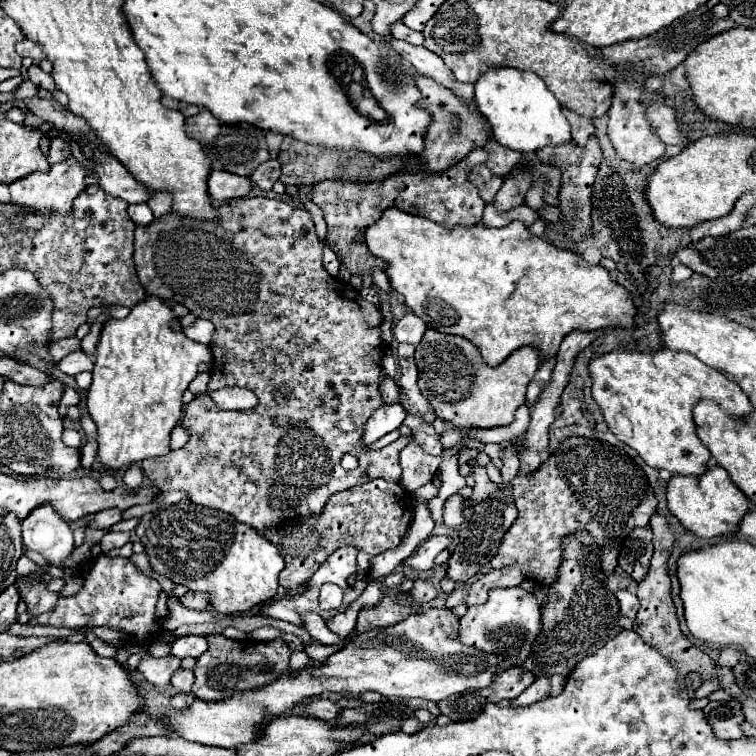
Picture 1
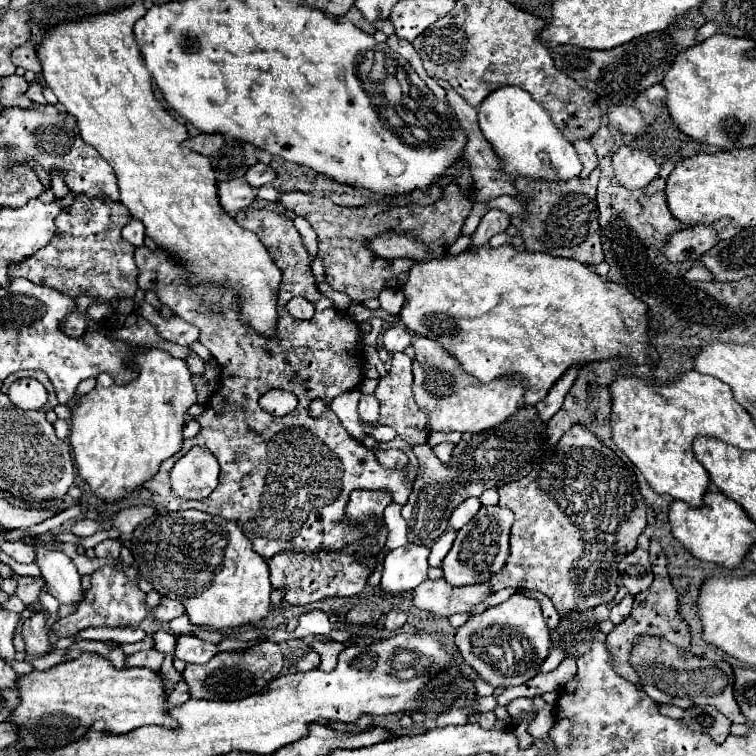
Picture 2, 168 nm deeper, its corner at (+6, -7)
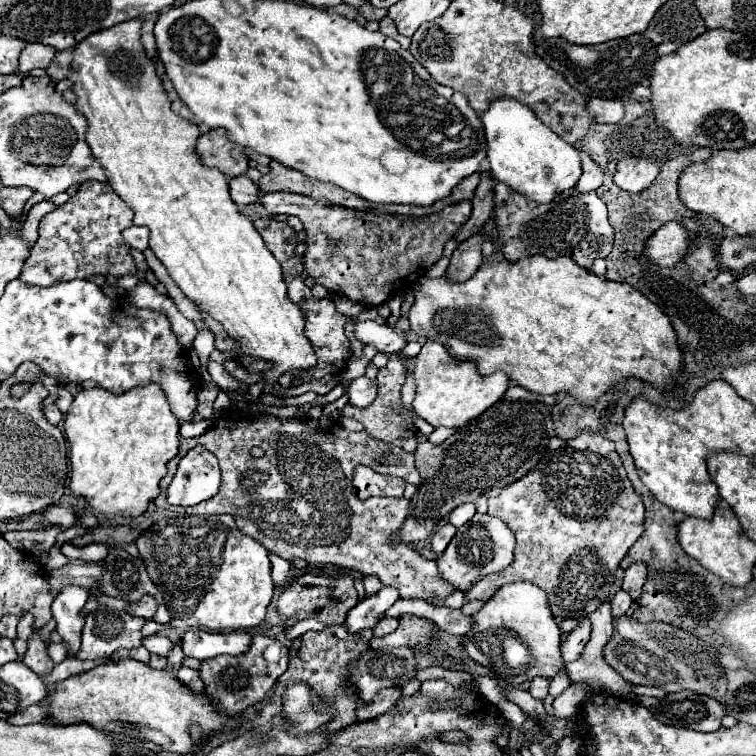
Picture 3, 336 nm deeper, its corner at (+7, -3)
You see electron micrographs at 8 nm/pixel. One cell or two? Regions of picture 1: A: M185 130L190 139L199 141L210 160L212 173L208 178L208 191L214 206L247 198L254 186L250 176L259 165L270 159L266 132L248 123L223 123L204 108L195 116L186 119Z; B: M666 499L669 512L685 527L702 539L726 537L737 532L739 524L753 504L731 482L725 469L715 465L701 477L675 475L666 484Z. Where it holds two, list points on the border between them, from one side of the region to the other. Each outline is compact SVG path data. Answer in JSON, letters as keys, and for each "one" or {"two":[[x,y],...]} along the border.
{"A":{"two":[[212,170],[226,170],[249,177]]},"B":"one"}

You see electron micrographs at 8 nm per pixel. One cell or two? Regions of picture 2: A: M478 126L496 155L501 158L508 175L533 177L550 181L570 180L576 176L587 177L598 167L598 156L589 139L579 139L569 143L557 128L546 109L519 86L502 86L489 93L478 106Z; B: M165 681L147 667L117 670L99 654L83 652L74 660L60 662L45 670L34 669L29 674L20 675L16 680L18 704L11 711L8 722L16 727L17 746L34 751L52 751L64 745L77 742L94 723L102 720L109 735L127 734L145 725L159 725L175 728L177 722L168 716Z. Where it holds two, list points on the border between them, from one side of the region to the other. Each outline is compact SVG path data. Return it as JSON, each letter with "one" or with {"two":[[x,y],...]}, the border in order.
{"A":{"two":[[572,143],[572,147],[581,164],[580,175]]},"B":"one"}

